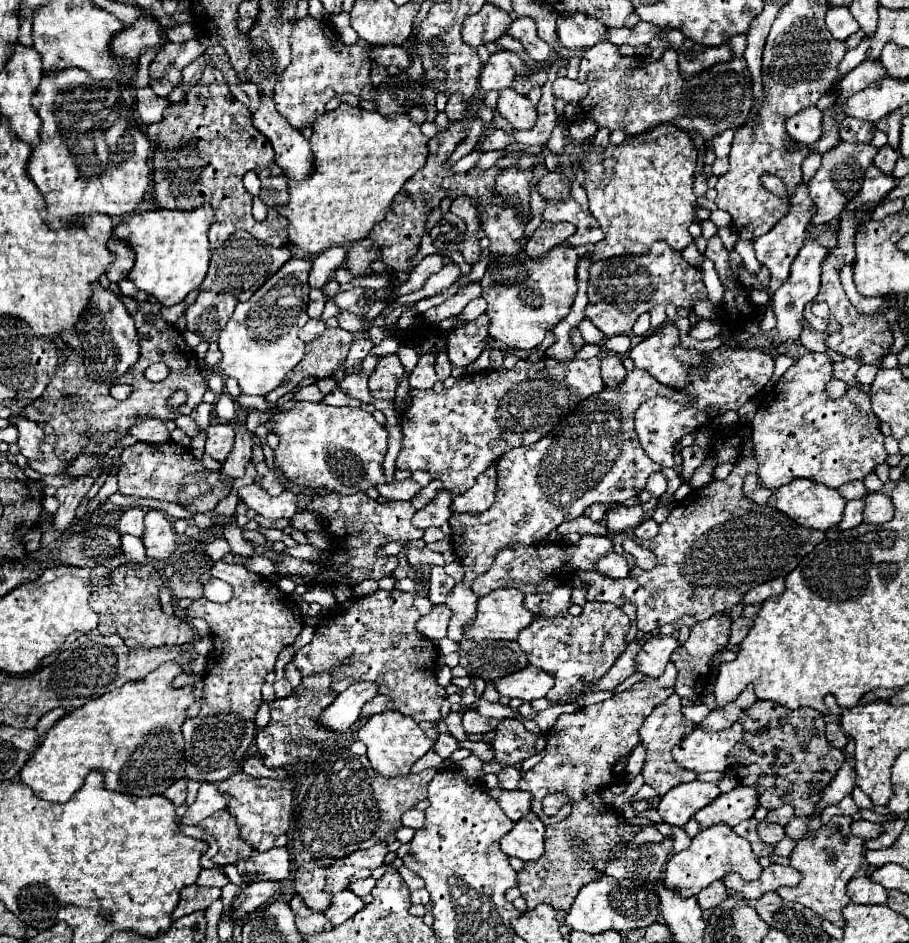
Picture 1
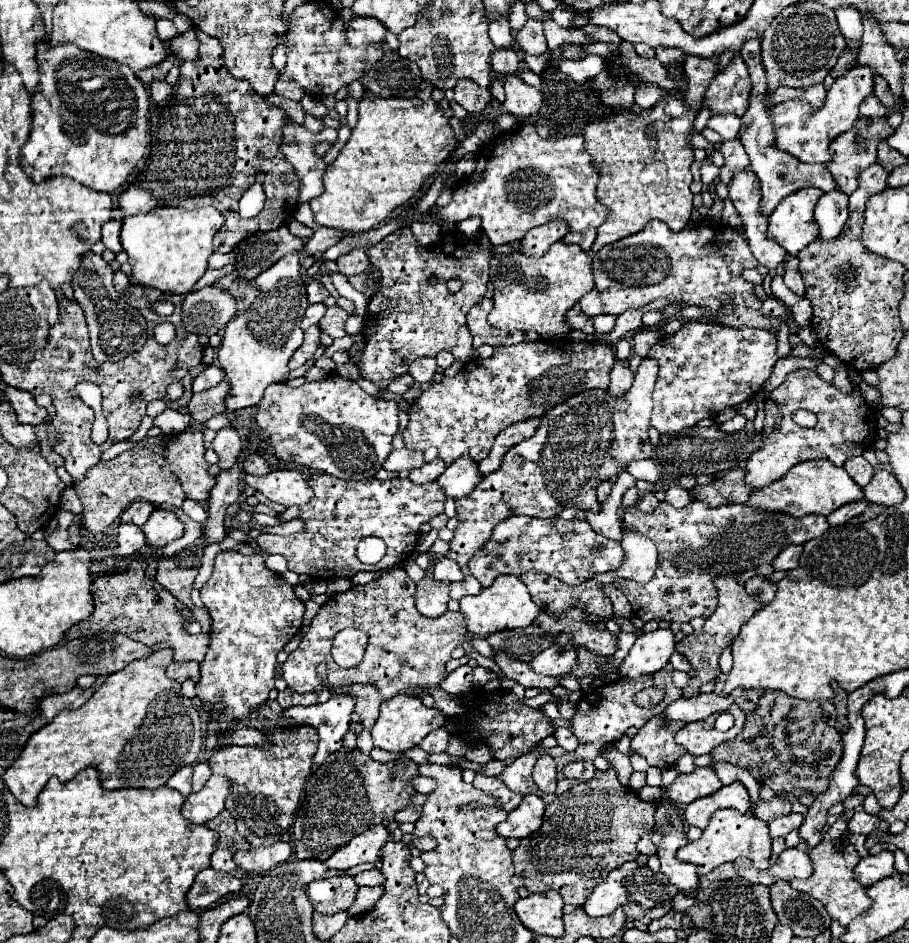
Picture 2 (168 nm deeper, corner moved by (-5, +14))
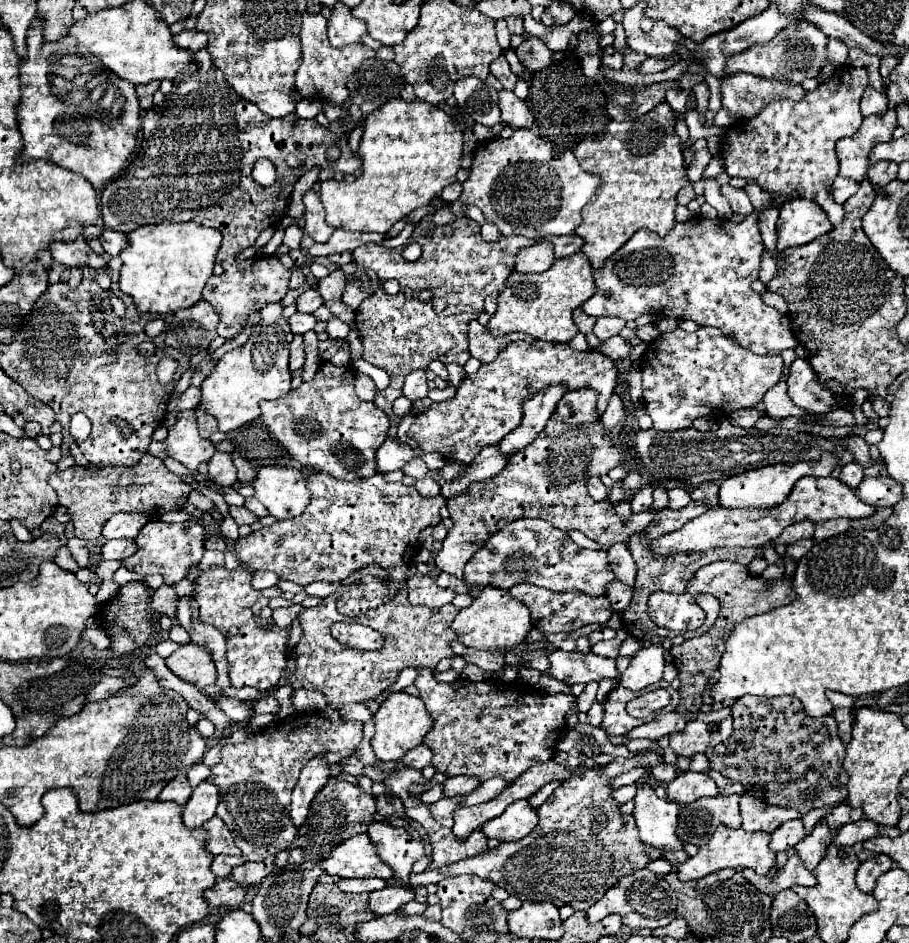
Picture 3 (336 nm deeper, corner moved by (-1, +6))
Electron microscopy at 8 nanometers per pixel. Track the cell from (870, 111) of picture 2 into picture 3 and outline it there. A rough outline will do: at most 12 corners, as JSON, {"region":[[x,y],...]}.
{"region":[[867,86],[861,100],[863,116],[887,110],[885,92]]}

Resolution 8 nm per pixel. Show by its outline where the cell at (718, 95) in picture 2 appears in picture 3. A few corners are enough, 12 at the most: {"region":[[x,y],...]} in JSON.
{"region":[[753,74],[721,80],[723,108],[751,118],[771,100],[801,100],[799,84]]}

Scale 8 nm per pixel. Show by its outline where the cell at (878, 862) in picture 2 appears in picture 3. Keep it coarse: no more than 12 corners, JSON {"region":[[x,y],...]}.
{"region":[[877,854],[861,862],[855,882],[869,894],[877,878],[891,868],[889,856]]}

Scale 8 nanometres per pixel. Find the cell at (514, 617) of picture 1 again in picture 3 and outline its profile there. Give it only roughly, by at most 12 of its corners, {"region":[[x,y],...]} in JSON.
{"region":[[485,588],[451,628],[459,642],[505,650],[531,630],[527,608]]}

